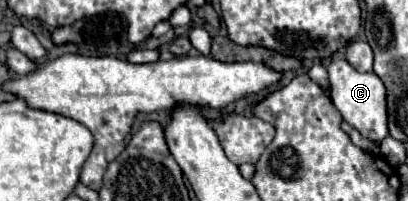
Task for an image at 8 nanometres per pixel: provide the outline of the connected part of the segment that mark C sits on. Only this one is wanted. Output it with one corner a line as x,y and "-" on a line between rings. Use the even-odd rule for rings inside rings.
333,59
327,67
329,85
331,85
331,99
341,113
343,121
355,127
363,137
373,139
379,143
387,131
387,105
385,105
385,87
375,73
359,73
353,69
345,59

